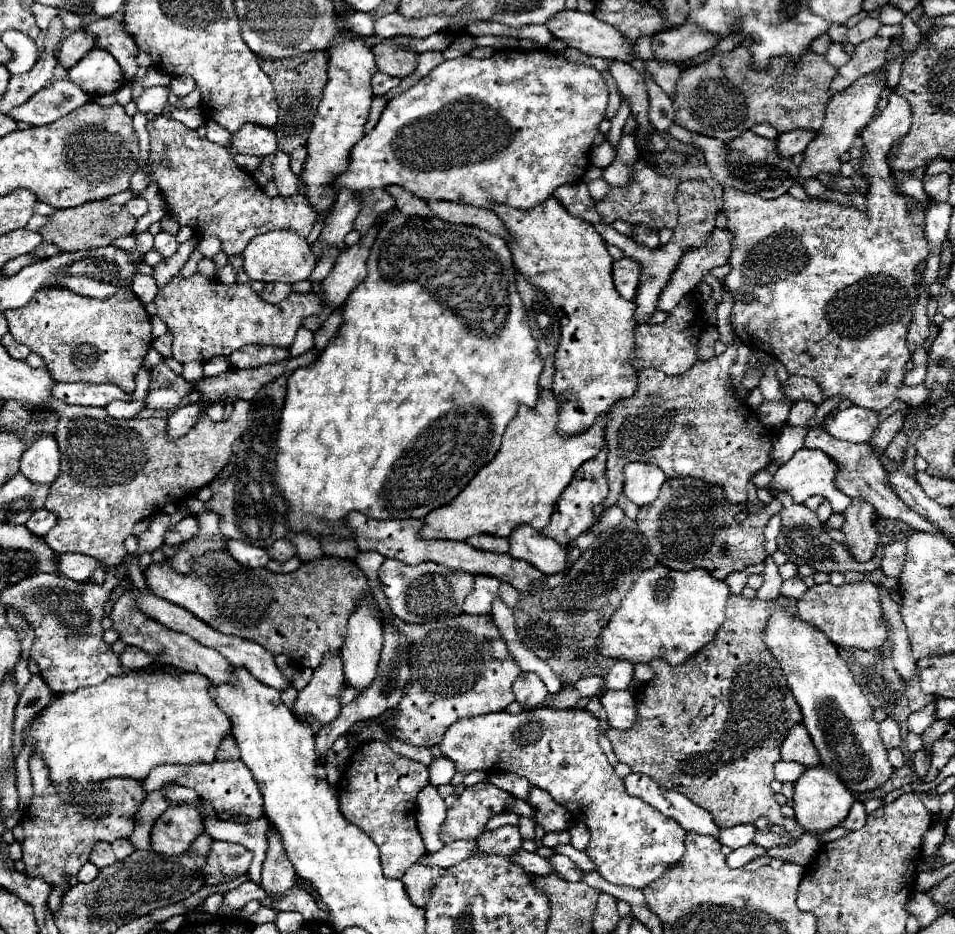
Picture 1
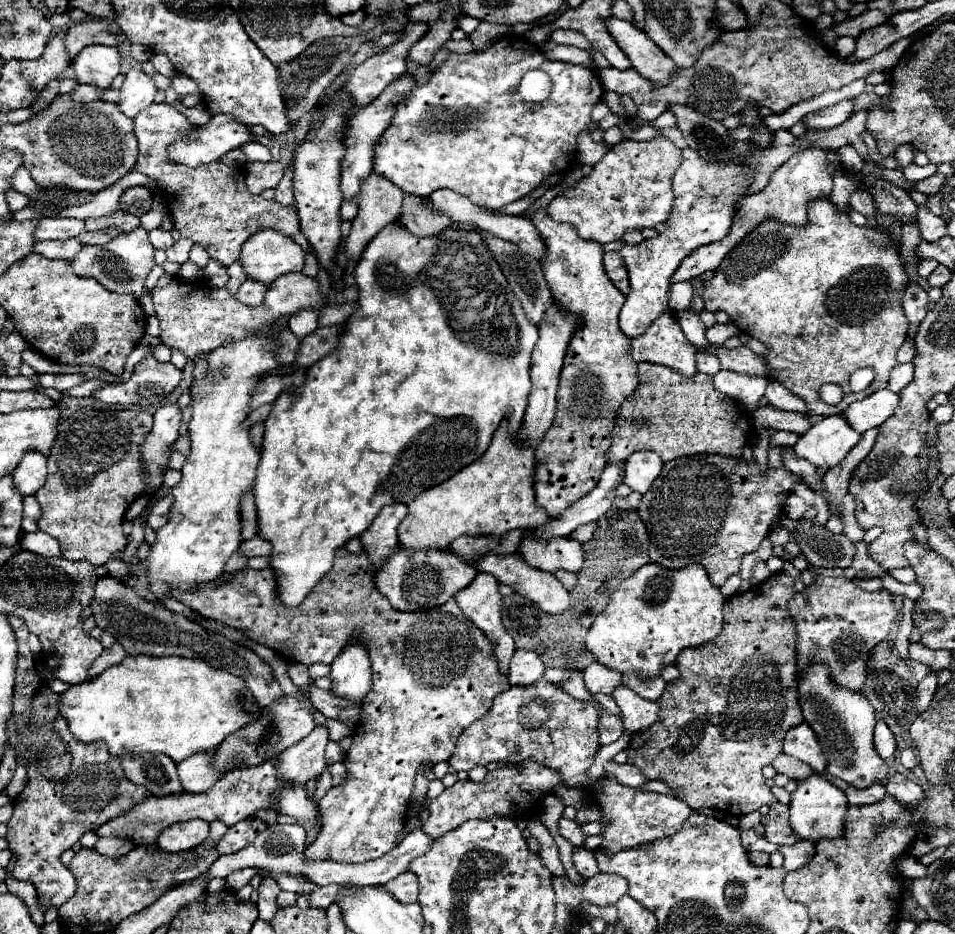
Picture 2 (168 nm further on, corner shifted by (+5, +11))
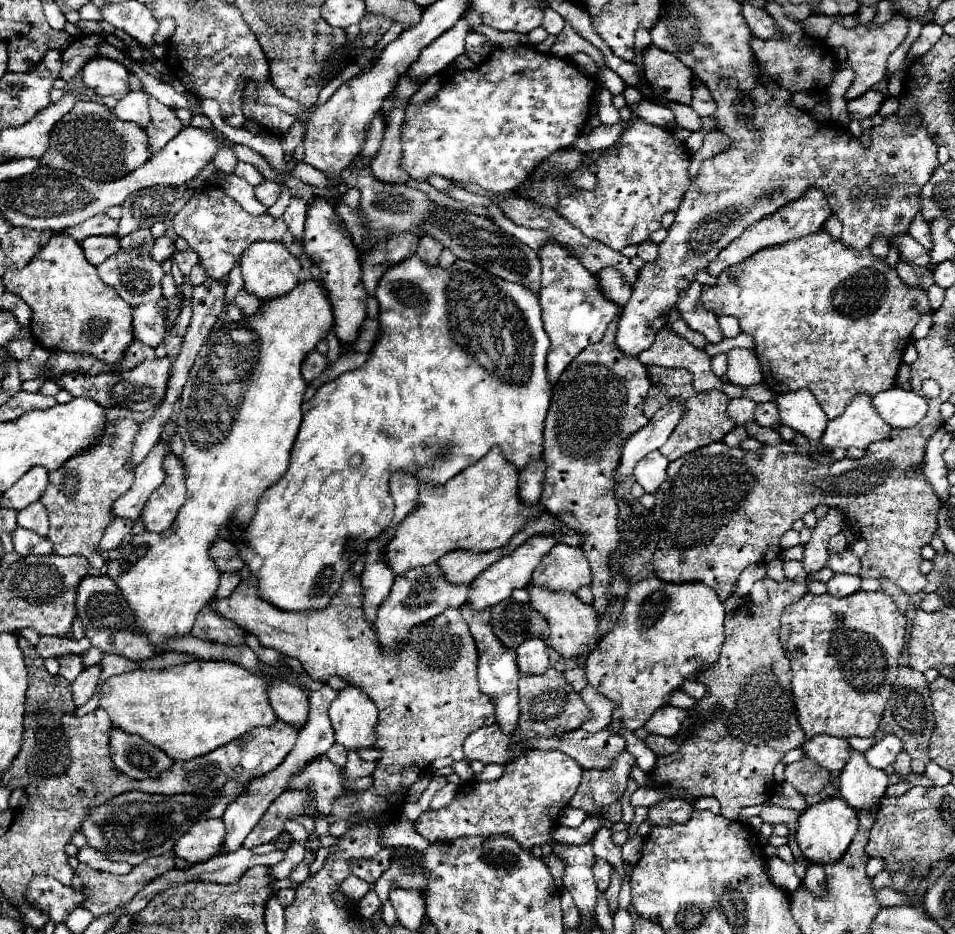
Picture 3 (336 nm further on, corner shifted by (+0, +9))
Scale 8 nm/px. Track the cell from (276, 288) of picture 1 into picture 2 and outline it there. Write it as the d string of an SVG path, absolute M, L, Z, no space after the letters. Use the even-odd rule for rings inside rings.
M247 279L237 291L237 299L245 305L259 305L259 303L263 303L267 289L269 289L269 285L255 281L255 279Z

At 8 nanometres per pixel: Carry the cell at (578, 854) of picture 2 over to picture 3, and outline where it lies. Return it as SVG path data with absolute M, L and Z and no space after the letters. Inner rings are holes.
M598 859L598 861L594 863L594 877L596 877L598 889L600 889L600 891L606 891L608 885L610 885L610 879L612 879L612 867L610 867L606 861Z

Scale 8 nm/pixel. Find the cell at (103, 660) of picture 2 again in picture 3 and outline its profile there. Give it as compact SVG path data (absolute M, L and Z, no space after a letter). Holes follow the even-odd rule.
M92 665L92 667L84 669L84 671L76 677L76 681L72 683L72 695L74 695L74 705L76 705L76 707L84 705L84 703L92 697L92 691L94 691L94 687L96 687L96 683L98 683L100 671L102 671L100 665Z

